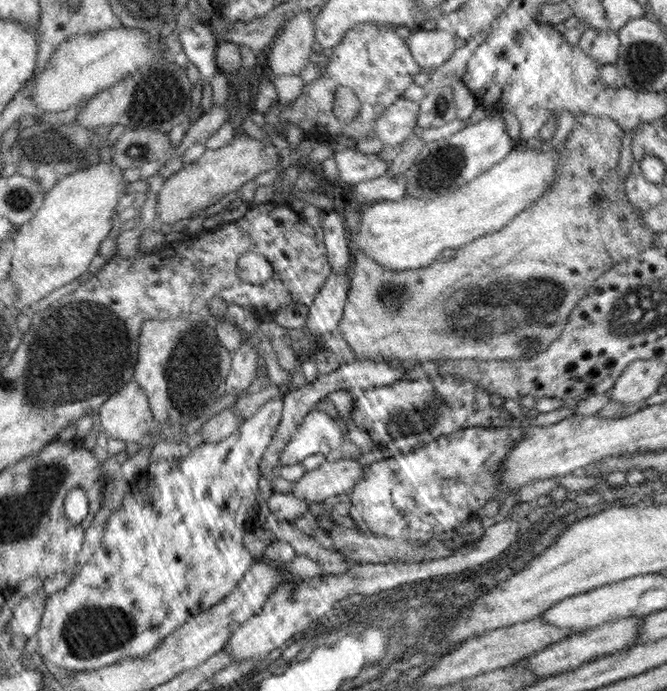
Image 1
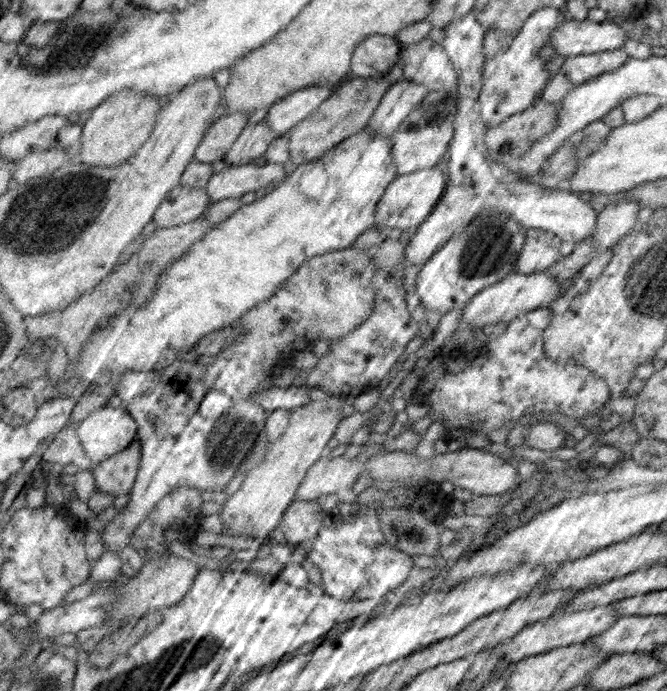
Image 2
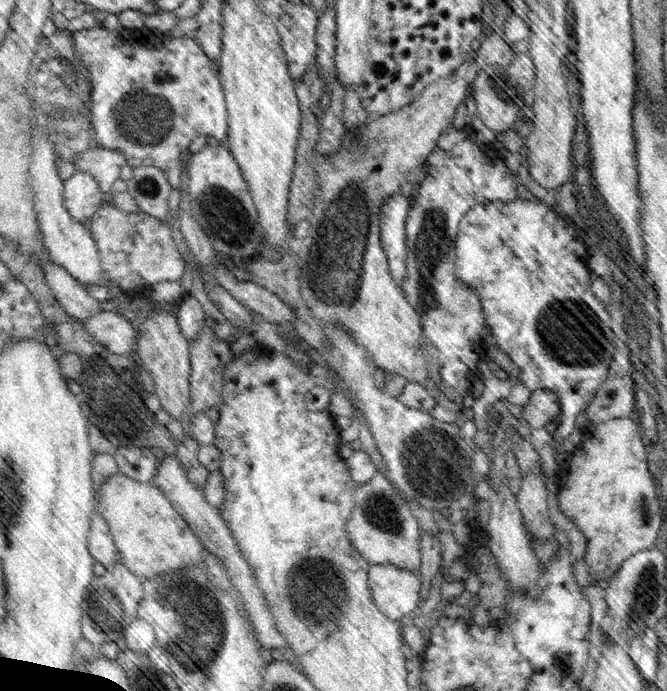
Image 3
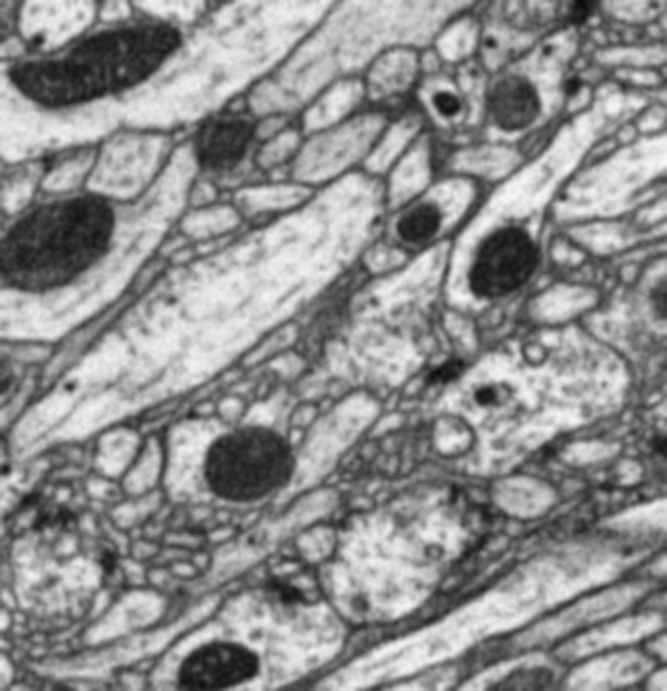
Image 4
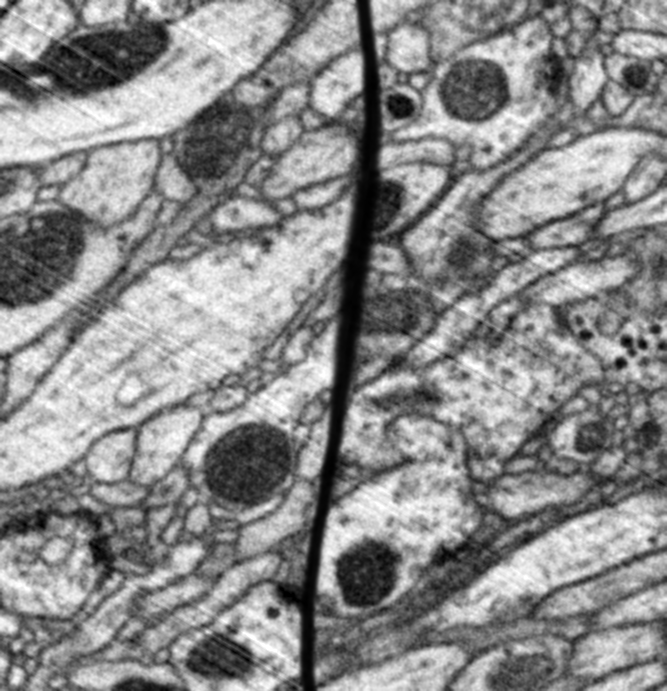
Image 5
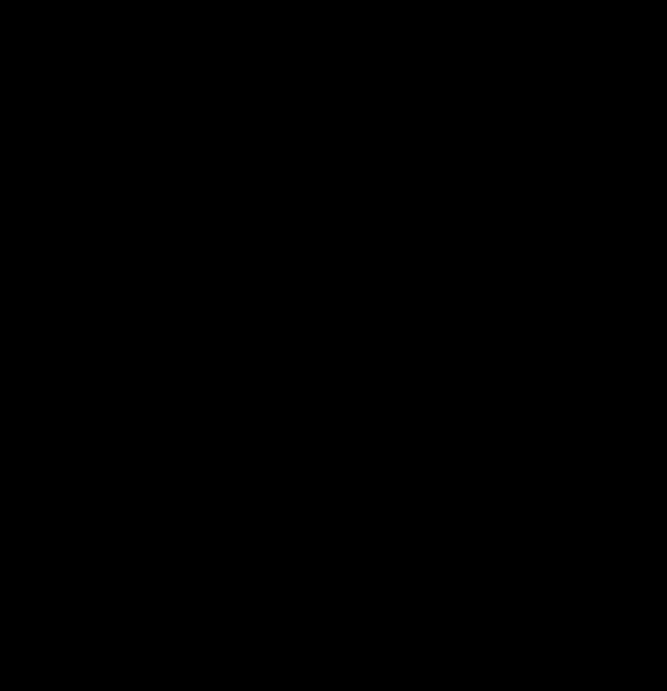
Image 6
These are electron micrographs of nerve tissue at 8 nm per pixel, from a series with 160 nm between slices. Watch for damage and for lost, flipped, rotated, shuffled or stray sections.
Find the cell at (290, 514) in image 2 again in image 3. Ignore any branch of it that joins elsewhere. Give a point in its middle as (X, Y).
(543, 406)

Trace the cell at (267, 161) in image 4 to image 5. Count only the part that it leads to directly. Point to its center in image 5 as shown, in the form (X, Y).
(279, 137)

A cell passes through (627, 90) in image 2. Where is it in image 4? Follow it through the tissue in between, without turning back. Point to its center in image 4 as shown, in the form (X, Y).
(495, 257)

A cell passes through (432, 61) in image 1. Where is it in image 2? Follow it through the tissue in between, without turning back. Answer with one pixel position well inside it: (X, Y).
(375, 55)

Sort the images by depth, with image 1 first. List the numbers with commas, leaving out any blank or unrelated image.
1, 3, 5, 4, 2

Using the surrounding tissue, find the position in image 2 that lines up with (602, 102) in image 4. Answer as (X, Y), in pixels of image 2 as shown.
(589, 82)

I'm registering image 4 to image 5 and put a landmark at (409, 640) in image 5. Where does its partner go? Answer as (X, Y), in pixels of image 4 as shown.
(434, 643)

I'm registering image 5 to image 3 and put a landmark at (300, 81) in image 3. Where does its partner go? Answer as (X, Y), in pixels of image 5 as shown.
(551, 231)

